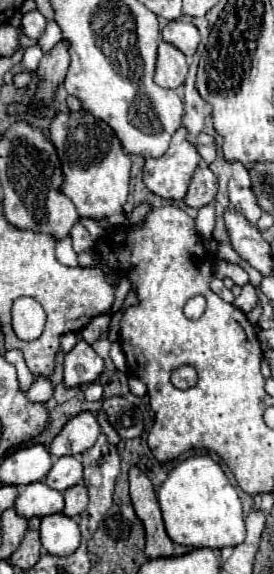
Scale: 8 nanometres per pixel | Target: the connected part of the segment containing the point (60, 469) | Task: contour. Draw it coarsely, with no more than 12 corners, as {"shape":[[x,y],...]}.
{"shape":[[59,457],[43,483],[63,493],[83,477],[79,457]]}

